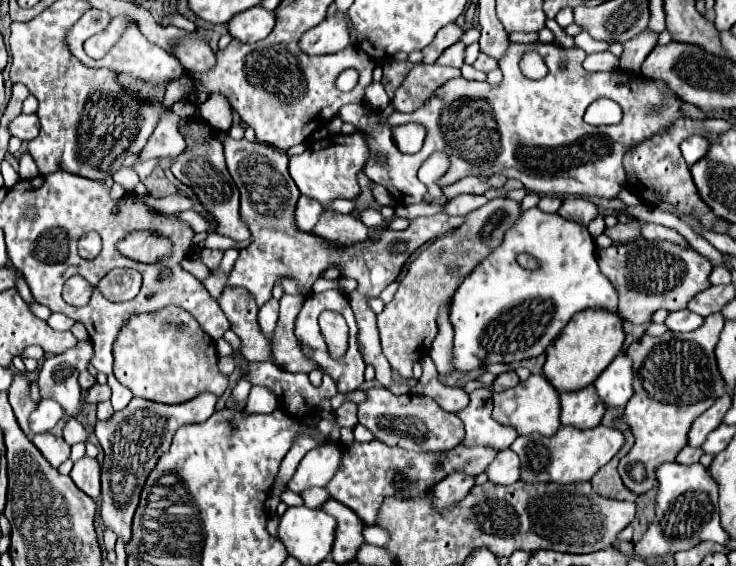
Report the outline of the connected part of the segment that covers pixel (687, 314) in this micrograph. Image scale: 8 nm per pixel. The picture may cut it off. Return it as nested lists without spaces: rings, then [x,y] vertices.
[[[684,309],[684,311],[672,311],[666,319],[666,327],[670,331],[694,331],[698,327],[702,327],[704,323],[704,317]]]

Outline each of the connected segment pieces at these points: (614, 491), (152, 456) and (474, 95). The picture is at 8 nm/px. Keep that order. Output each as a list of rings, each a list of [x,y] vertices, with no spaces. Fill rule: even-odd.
[[[614,457],[608,465],[604,465],[594,477],[592,477],[592,487],[596,489],[596,493],[600,493],[602,497],[610,497],[610,499],[622,499],[622,501],[636,501],[638,495],[632,493],[628,487],[624,487],[618,471],[618,459]]]
[[[200,393],[198,397],[186,403],[178,403],[178,405],[162,405],[162,403],[152,403],[152,401],[134,397],[126,405],[126,409],[116,411],[112,419],[96,423],[94,433],[104,449],[100,517],[106,529],[122,537],[124,545],[132,537],[132,517],[138,507],[138,499],[140,499],[144,481],[148,473],[154,469],[160,455],[168,451],[174,431],[184,423],[206,421],[214,413],[216,401],[218,397],[214,393]]]
[[[510,43],[506,55],[498,62],[499,66],[504,66],[504,80],[500,85],[490,85],[490,83],[478,83],[478,81],[468,81],[464,77],[452,79],[444,83],[444,89],[440,89],[440,93],[436,93],[436,97],[432,97],[432,101],[428,101],[428,105],[424,105],[424,109],[418,109],[416,113],[392,113],[388,117],[386,125],[378,125],[378,113],[372,111],[368,105],[346,105],[344,109],[340,109],[340,117],[342,121],[350,121],[354,123],[368,139],[370,145],[370,155],[374,157],[374,153],[384,153],[388,157],[388,165],[380,167],[374,165],[372,157],[368,161],[368,165],[364,167],[364,173],[378,185],[382,185],[384,189],[388,189],[392,193],[392,197],[397,201],[405,204],[416,204],[422,202],[426,195],[426,187],[424,183],[420,183],[420,179],[416,177],[420,165],[434,153],[434,151],[444,151],[450,159],[450,167],[446,171],[446,175],[442,177],[444,185],[452,185],[462,177],[468,175],[494,175],[494,173],[504,173],[508,179],[518,179],[524,183],[524,187],[528,191],[536,191],[536,193],[570,193],[570,195],[596,195],[596,197],[606,197],[612,199],[620,193],[620,189],[626,185],[626,173],[622,167],[622,159],[624,153],[628,153],[632,147],[640,145],[642,141],[658,135],[658,133],[666,133],[678,119],[686,119],[686,115],[682,113],[680,105],[680,97],[676,97],[676,93],[664,83],[664,81],[654,81],[654,79],[644,79],[640,75],[632,75],[624,69],[614,69],[608,73],[590,73],[582,67],[582,61],[586,57],[586,51],[574,47],[574,49],[564,49],[560,45],[554,43],[530,43],[530,45],[518,45],[518,43]],[[526,51],[536,51],[542,55],[546,67],[548,67],[548,75],[544,79],[528,79],[524,77],[520,71],[520,59]],[[598,97],[608,97],[612,101],[616,101],[622,107],[622,121],[616,125],[608,125],[608,127],[592,127],[588,123],[584,123],[584,109]],[[486,115],[492,115],[496,129],[484,129],[484,119]],[[404,123],[418,123],[424,125],[426,129],[426,139],[424,139],[424,147],[422,151],[418,151],[416,155],[404,155],[396,149],[394,139],[392,139],[392,131],[390,127],[394,125],[404,125]]]

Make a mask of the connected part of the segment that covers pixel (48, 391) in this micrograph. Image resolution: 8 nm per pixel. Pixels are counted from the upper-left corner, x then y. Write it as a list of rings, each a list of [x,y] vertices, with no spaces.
[[[79,341],[62,355],[48,357],[38,373],[40,395],[56,399],[64,407],[66,417],[76,417],[76,413],[80,413],[82,391],[78,385],[78,373],[88,367],[92,356],[91,342]]]

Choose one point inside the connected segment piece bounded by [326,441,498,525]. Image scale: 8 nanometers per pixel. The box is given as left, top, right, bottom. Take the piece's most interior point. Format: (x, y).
(369, 472)

